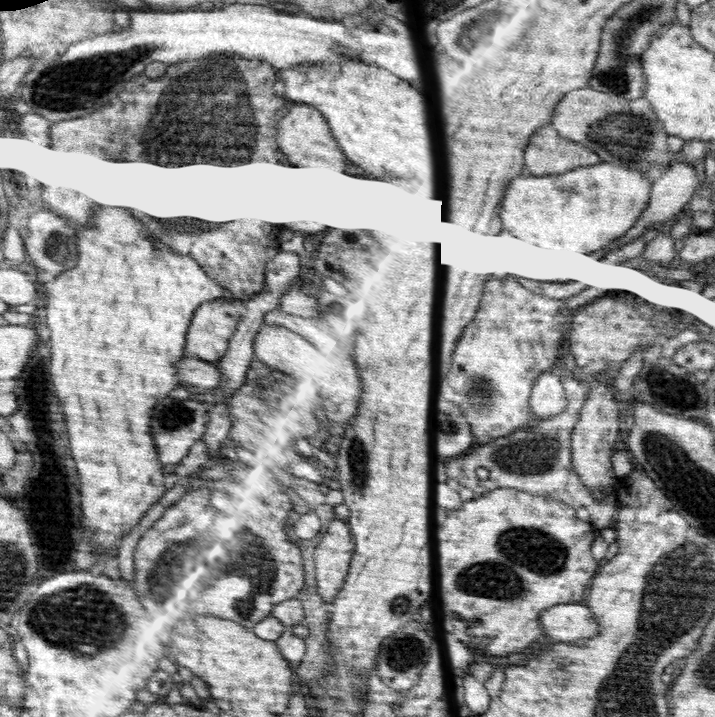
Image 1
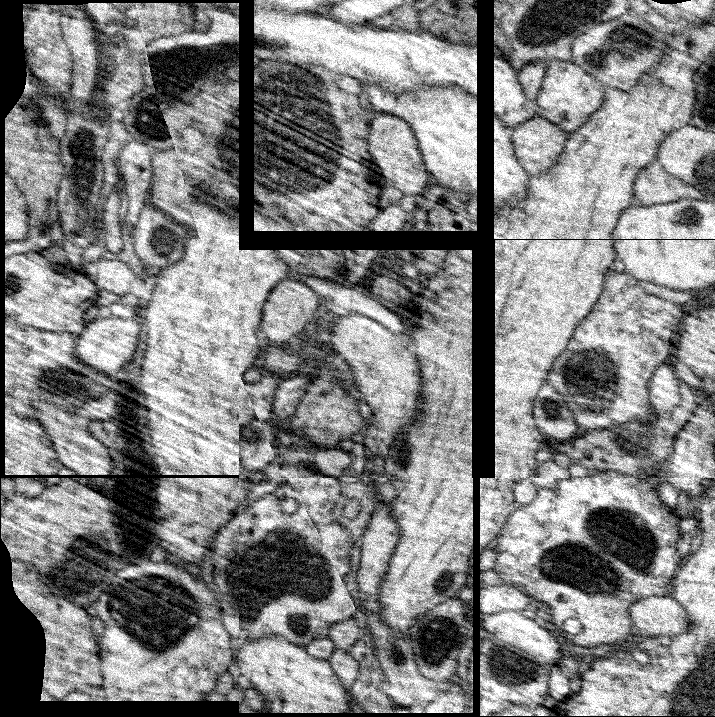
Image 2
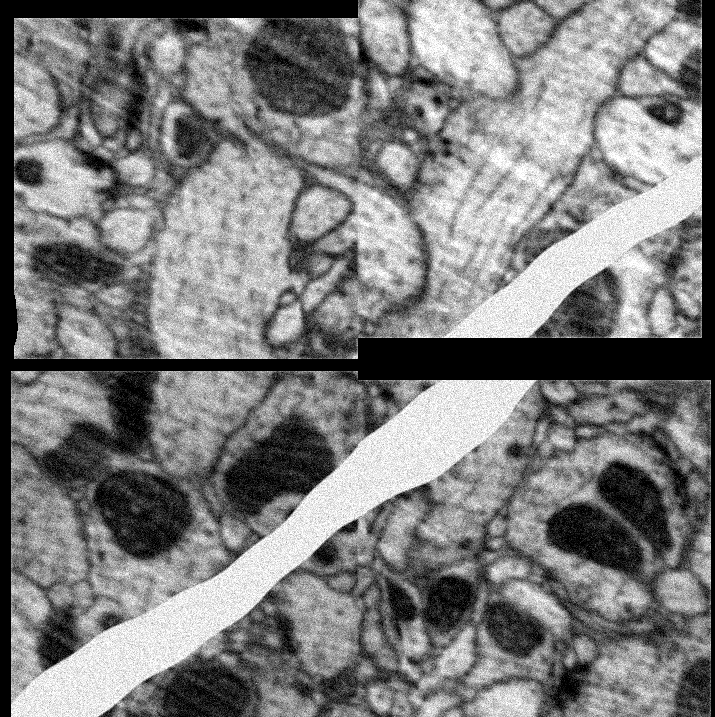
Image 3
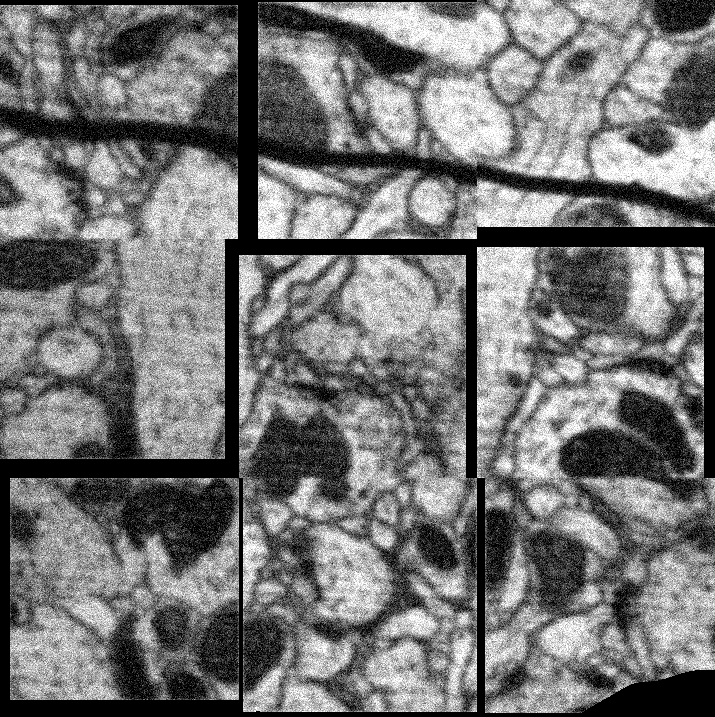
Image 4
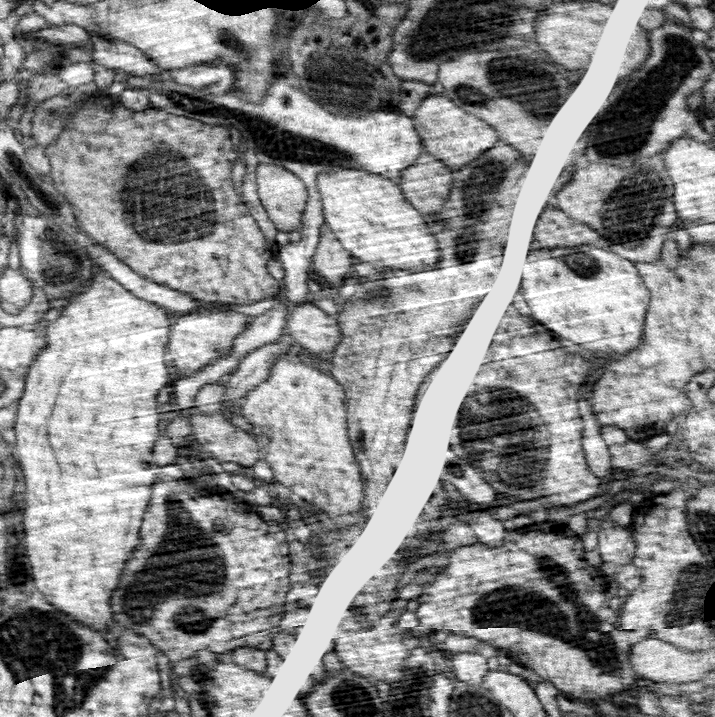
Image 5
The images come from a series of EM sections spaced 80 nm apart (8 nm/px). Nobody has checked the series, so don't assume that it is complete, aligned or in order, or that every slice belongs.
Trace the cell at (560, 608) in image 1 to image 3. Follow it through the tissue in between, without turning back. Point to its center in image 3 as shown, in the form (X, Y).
(680, 592)

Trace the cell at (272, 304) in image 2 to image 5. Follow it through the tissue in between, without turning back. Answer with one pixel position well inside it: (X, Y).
(197, 340)

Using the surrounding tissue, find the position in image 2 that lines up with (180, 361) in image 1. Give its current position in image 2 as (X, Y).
(249, 341)

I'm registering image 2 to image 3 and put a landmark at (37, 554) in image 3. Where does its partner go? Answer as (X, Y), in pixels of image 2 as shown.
(54, 672)

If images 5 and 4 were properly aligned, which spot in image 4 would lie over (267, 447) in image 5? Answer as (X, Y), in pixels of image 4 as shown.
(362, 343)

